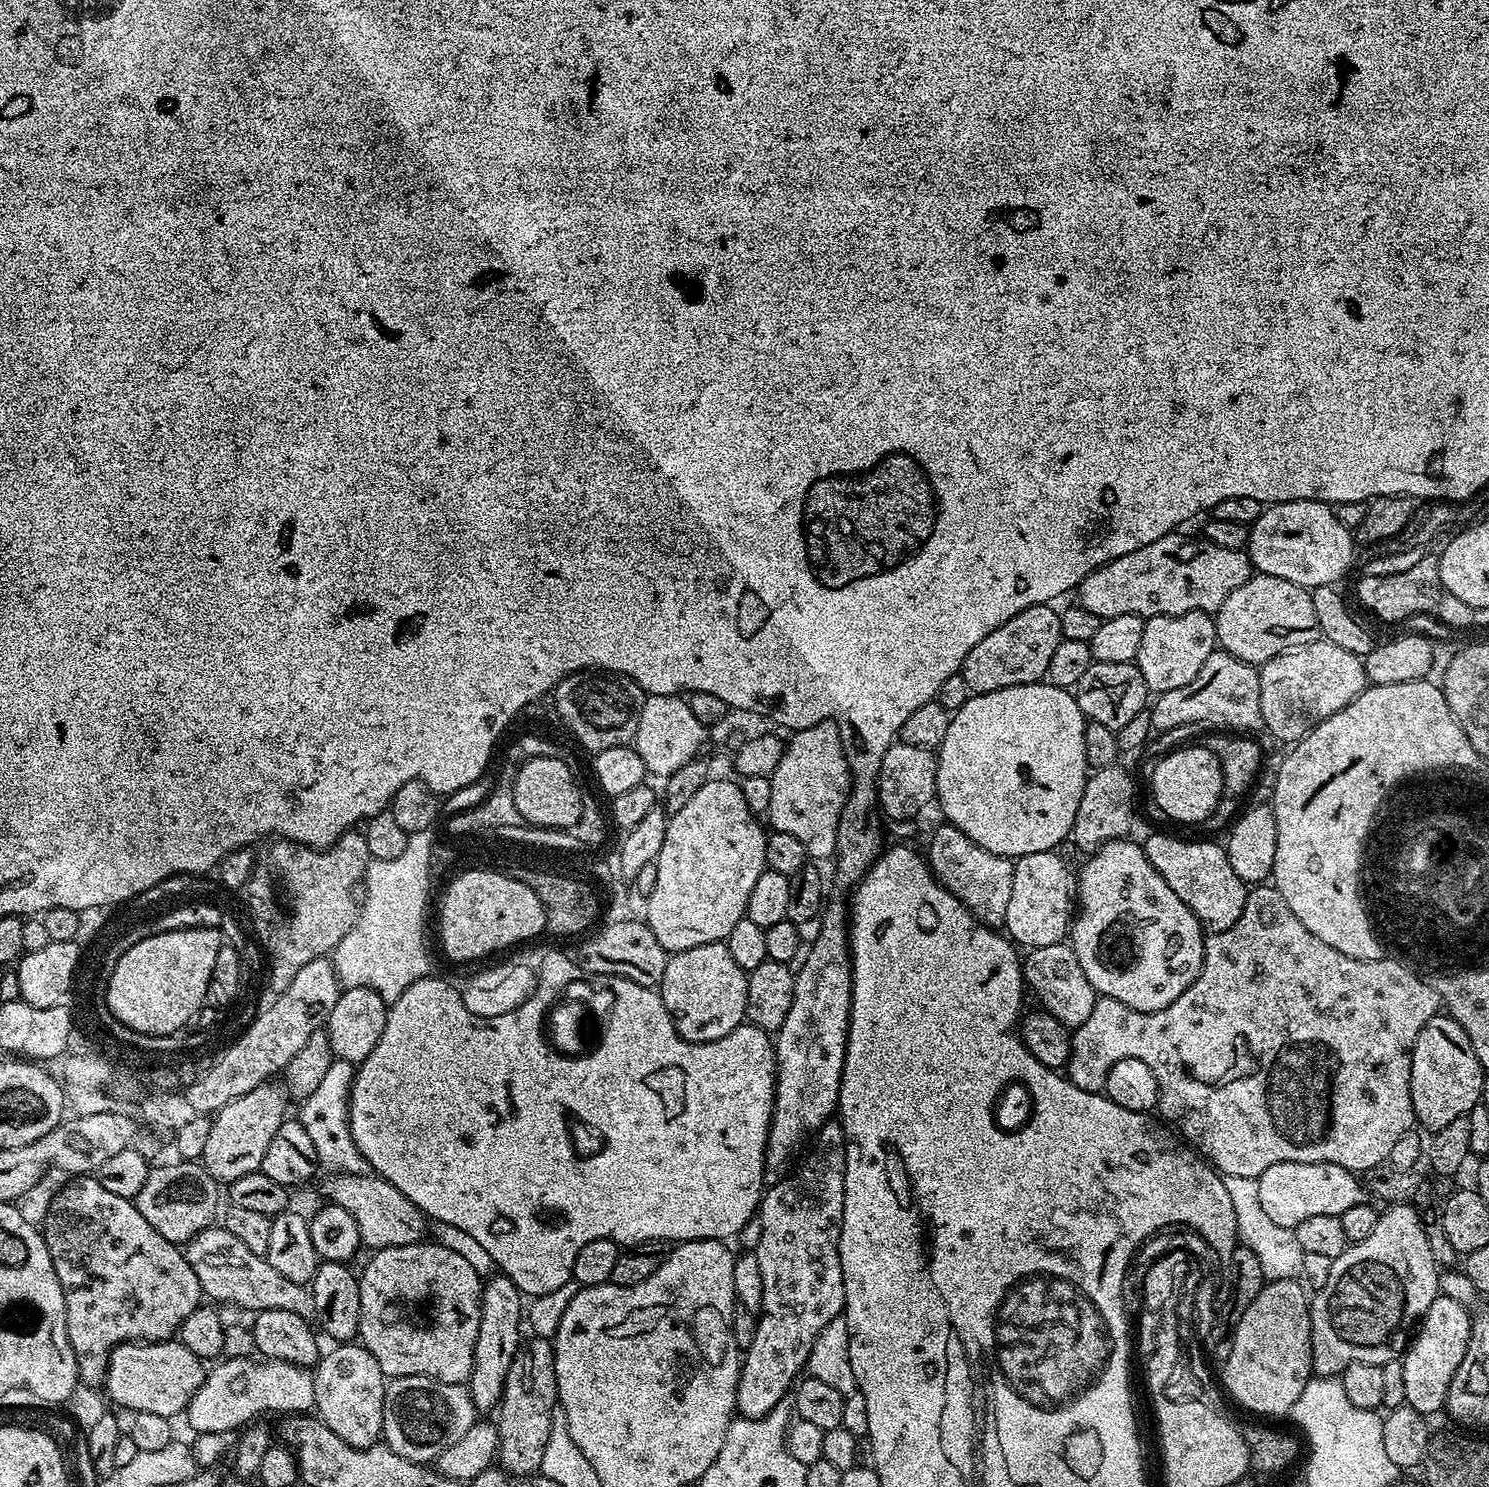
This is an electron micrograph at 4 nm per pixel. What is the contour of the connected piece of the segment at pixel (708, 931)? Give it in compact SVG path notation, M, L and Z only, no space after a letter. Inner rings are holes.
M708 779L682 810L669 815L666 838L655 862L658 882L646 897L646 922L665 952L727 941L730 930L745 919L750 890L766 867L768 838L760 823L746 806L735 779Z

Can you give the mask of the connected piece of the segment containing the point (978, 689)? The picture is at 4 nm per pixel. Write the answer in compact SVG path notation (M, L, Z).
M1035 604L1010 618L1010 622L1002 622L998 630L986 634L970 654L966 654L962 675L966 682L972 687L973 693L993 692L1002 690L1006 686L1022 686L1023 684L1035 684L1043 681L1048 674L1050 657L1054 650L1058 650L1062 639L1062 626L1060 625L1060 612L1052 604Z

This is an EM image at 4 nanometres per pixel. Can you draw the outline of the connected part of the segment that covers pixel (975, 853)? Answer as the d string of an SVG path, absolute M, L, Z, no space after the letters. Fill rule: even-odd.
M940 822L928 840L926 859L936 879L950 889L982 923L994 929L1003 925L1014 874L1014 863L1009 857L982 850L982 846L966 838L962 830L958 830L953 824Z

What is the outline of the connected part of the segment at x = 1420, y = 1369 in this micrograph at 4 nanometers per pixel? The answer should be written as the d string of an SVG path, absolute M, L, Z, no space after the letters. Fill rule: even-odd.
M1441 1294L1433 1295L1426 1314L1419 1321L1402 1357L1402 1375L1406 1381L1404 1403L1425 1414L1441 1411L1447 1402L1451 1379L1466 1355L1471 1336L1469 1309L1462 1302Z

